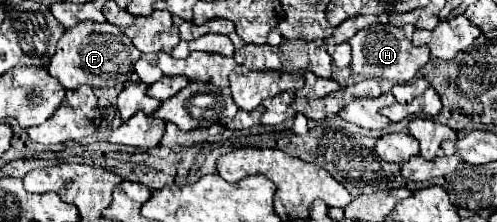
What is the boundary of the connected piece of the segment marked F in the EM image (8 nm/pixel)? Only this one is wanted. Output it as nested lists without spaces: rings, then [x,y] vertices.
[[[83,21],[73,29],[67,29],[61,37],[55,55],[49,63],[51,77],[57,77],[65,89],[77,89],[79,85],[97,87],[113,87],[119,79],[129,77],[133,73],[133,65],[139,61],[141,51],[121,33],[119,27],[111,23],[91,23]]]

